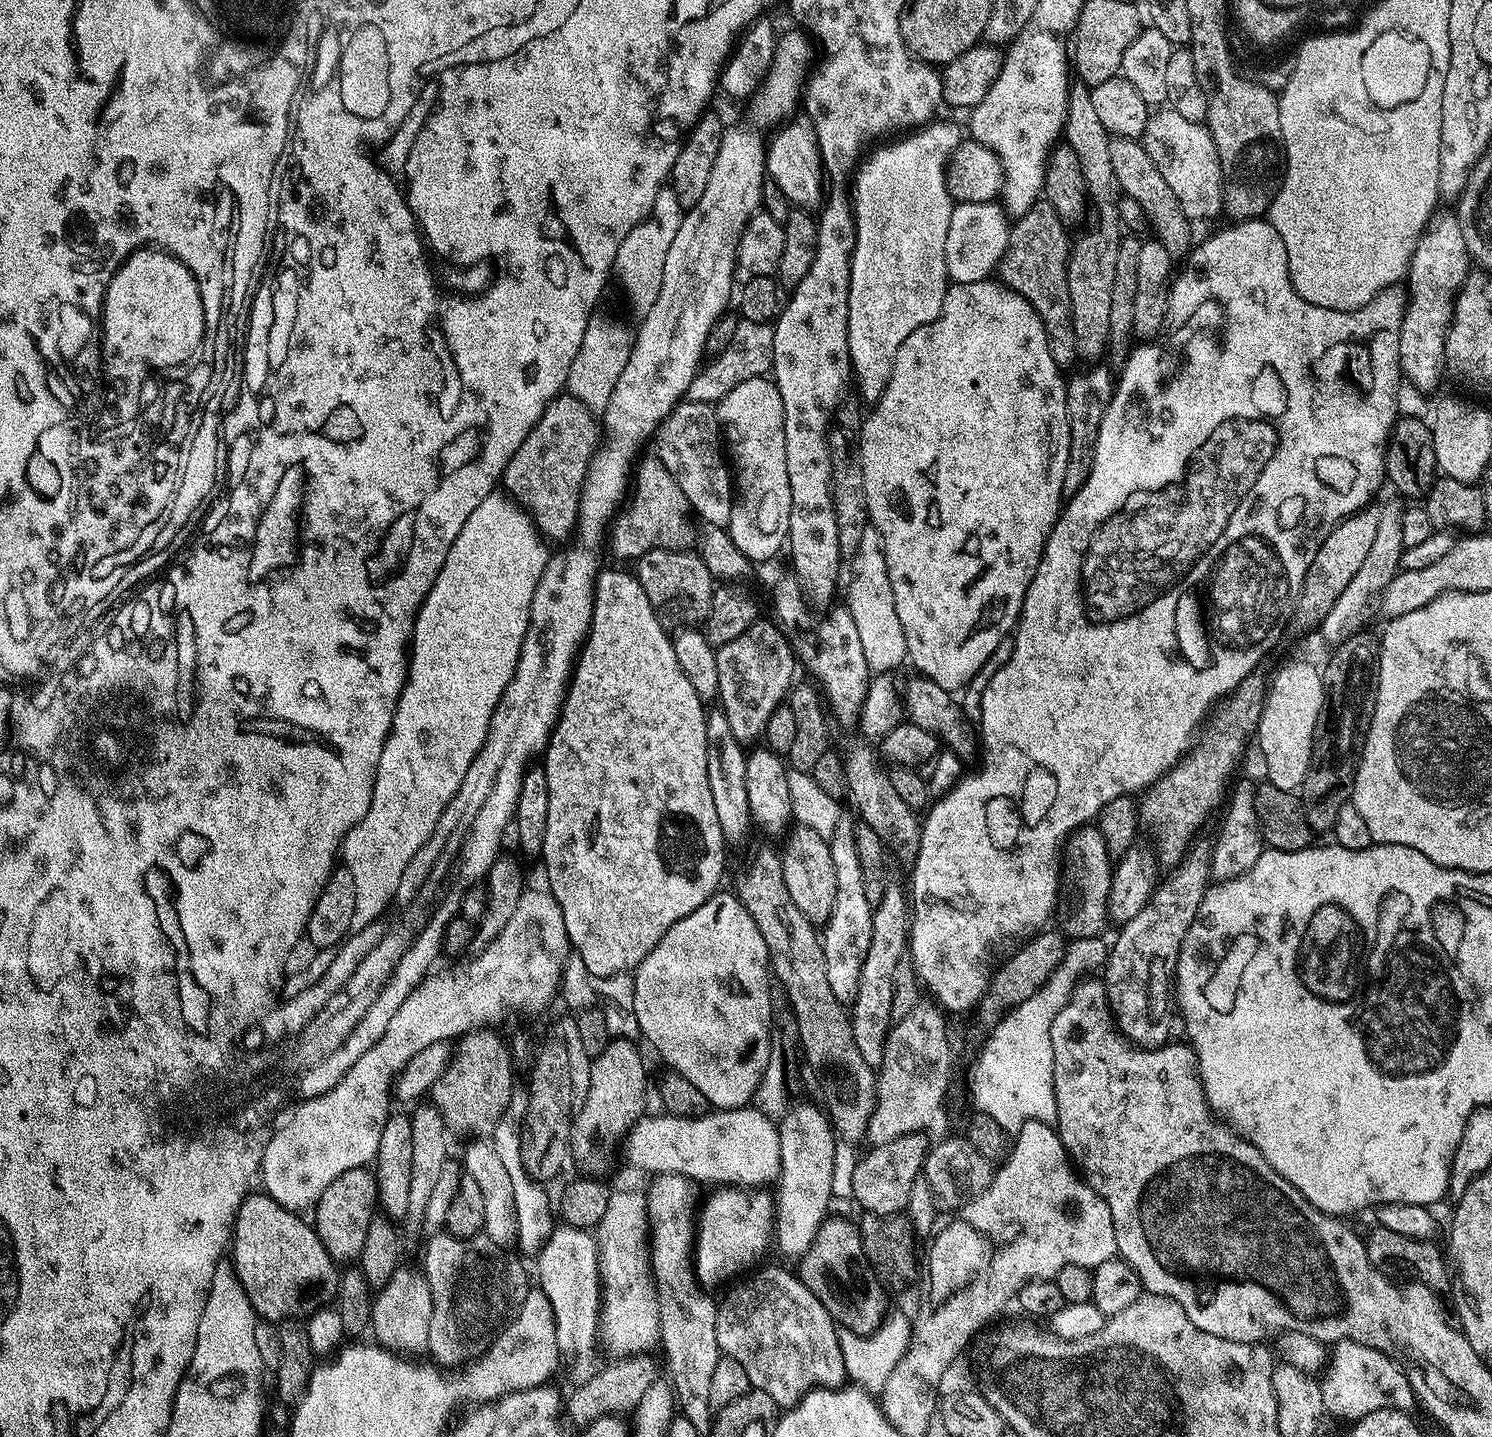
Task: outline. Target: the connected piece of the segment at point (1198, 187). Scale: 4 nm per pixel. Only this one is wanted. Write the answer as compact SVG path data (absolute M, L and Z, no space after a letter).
M1164 106L1149 115L1142 143L1154 166L1158 166L1158 174L1174 190L1174 198L1178 198L1189 221L1204 220L1219 210L1222 205L1220 159L1214 138L1203 123L1184 118L1171 106Z

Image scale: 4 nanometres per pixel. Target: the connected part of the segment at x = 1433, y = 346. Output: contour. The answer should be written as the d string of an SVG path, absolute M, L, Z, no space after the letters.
M1459 219L1440 221L1434 229L1431 228L1421 235L1417 241L1416 251L1412 255L1409 281L1412 280L1412 296L1407 297L1404 311L1404 322L1400 331L1400 371L1403 379L1408 380L1420 392L1432 392L1440 384L1440 375L1445 375L1446 367L1442 352L1444 339L1448 333L1449 319L1456 306L1460 289L1465 287L1470 275L1470 257L1468 247L1462 238Z

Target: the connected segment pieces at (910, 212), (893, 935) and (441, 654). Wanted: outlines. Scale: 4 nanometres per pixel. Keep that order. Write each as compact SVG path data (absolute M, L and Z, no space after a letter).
M932 122L927 126L921 127L915 134L909 135L912 137L904 141L900 146L880 151L864 166L863 164L861 165L860 171L862 170L862 172L857 171L855 173L858 184L856 200L854 199L856 249L852 253L852 277L850 278L849 290L848 354L851 371L854 373L855 378L857 376L860 379L860 392L869 402L878 400L883 392L885 383L892 373L892 363L902 346L902 342L906 342L906 338L910 338L910 334L914 334L914 330L918 330L928 324L940 312L944 293L950 287L948 271L944 269L944 247L946 246L946 230L950 230L950 214L954 207L954 201L948 195L948 190L945 186L944 169L946 157L951 150L960 146L962 134L960 134L960 128L956 124L936 123Z
M895 882L889 883L882 894L882 902L872 909L872 937L870 950L866 950L866 962L862 964L860 986L856 999L850 1008L852 1033L858 1045L858 1054L866 1066L879 1070L884 1065L884 1047L888 1029L894 1023L892 1003L894 1002L894 966L902 950L910 944L910 900Z
M496 499L491 502L484 500L482 506L478 506L478 510L474 510L474 514L470 514L470 518L466 518L466 526L462 526L462 530L458 530L458 538L454 538L454 542L450 546L450 554L446 554L446 562L442 562L442 570L438 574L430 594L424 599L420 613L416 615L416 625L412 628L408 678L404 682L402 694L398 698L398 706L392 719L392 729L388 731L388 737L382 750L382 758L378 762L378 774L374 782L374 798L366 810L366 818L362 818L362 822L355 824L344 835L342 864L354 882L353 929L360 929L371 920L377 920L388 912L386 911L388 903L397 899L396 891L404 864L410 862L414 854L417 854L419 848L424 844L425 839L431 834L440 812L443 811L445 805L459 788L459 784L468 769L468 763L478 754L478 750L488 733L488 722L492 717L492 711L515 674L519 652L528 628L531 600L534 598L535 587L548 564L548 559L549 557L540 548L540 544L534 543L534 533L531 526L526 526L524 515L516 512L516 507L513 504L504 504Z

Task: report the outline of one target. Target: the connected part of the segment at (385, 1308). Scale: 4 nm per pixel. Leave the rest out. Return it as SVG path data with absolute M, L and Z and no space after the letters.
M398 1270L388 1279L388 1285L379 1289L371 1301L370 1332L376 1335L375 1343L387 1351L416 1358L419 1352L422 1354L428 1352L431 1313L432 1299L428 1281L423 1275L416 1273L415 1276L412 1272Z

